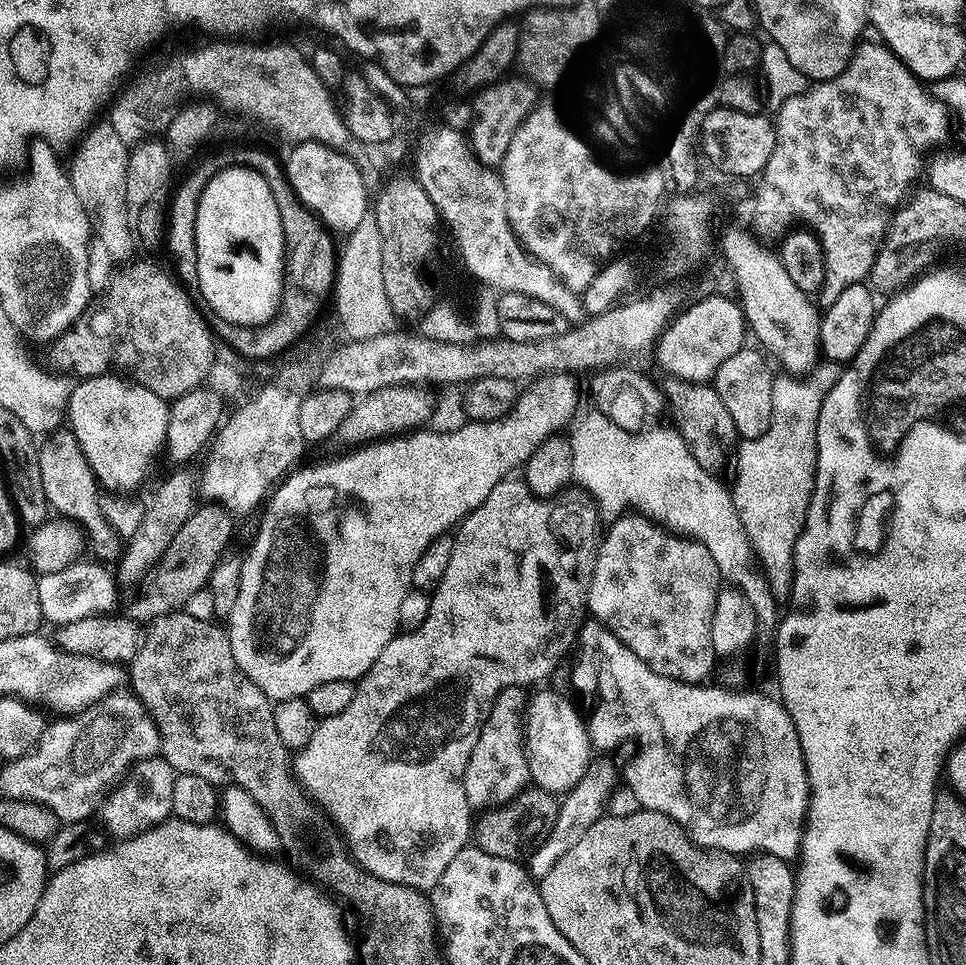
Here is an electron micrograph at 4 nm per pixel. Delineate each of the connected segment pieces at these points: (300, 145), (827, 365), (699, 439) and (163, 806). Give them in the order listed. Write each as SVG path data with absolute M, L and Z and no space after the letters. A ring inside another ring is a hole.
M313 140L293 143L291 148L288 160L283 161L288 185L295 190L301 202L323 222L325 228L336 234L354 231L358 222L362 222L362 218L370 212L370 196L368 200L368 188L364 185L367 184L366 178L358 165L340 152Z
M824 362L811 373L810 378L797 378L792 374L780 374L772 381L772 421L762 434L753 440L745 440L736 452L736 482L730 486L732 501L738 510L738 518L746 530L746 538L752 547L753 557L768 579L772 596L778 602L792 598L794 550L804 529L808 503L812 500L812 487L816 481L816 427L821 405L832 385L838 382L842 368L836 362Z
M665 379L662 392L666 397L667 405L676 418L675 431L686 442L686 446L694 454L698 466L702 470L713 474L720 474L724 468L724 444L720 440L737 439L734 418L730 418L730 410L722 402L711 383L690 384L686 380Z
M161 756L139 760L106 795L98 810L105 828L115 839L128 839L131 836L153 828L156 824L171 817L173 790L177 773Z

